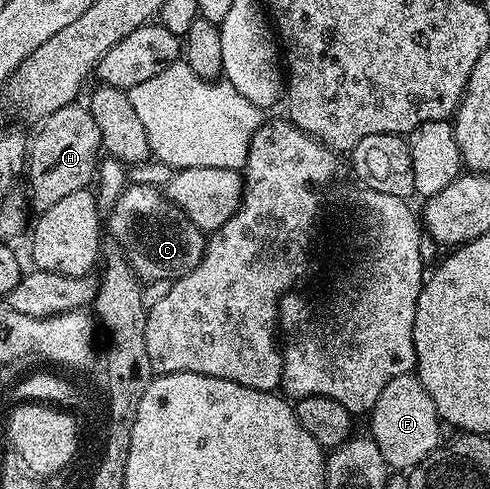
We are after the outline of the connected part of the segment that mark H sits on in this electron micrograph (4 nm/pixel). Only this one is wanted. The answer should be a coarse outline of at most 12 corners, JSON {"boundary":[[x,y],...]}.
{"boundary":[[90,107],[49,114],[30,137],[36,213],[96,179],[103,139]]}

